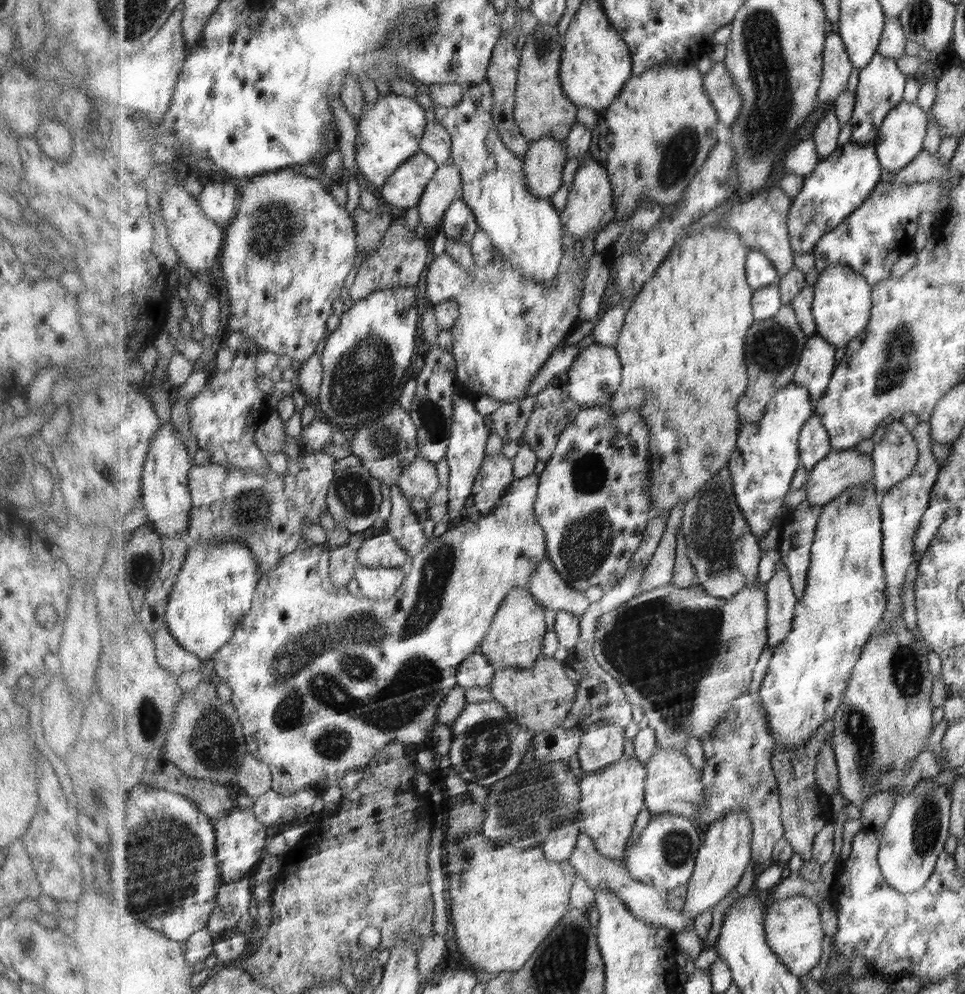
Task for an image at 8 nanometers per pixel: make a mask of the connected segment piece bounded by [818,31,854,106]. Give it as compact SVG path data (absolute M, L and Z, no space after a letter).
M830 32L824 50L824 80L821 83L820 105L826 101L834 101L843 94L853 72L853 63L845 47L842 36L837 32Z

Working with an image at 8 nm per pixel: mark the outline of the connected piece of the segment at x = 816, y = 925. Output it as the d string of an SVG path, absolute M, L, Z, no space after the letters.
M793 895L785 900L772 902L765 920L767 943L775 955L795 976L801 978L819 964L823 956L823 924L821 912L811 898L804 895Z

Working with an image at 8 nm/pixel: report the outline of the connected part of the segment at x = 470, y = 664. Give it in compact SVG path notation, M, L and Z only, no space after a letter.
M476 652L461 663L457 683L466 689L490 688L495 672L490 660L482 652Z

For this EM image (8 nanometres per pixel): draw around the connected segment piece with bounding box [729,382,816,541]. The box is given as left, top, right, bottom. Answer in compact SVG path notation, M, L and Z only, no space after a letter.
M793 382L782 388L773 397L773 401L769 403L766 409L763 420L753 424L745 424L740 429L736 452L733 452L729 471L731 471L731 477L733 477L733 490L737 497L737 504L743 516L747 519L749 527L753 530L753 535L757 536L759 541L765 538L765 535L769 534L769 530L777 525L776 518L778 518L781 508L785 506L785 498L793 490L791 482L795 478L797 468L801 466L799 445L801 430L807 424L807 420L813 418L815 414L816 406L813 405L813 398L809 395L809 391Z

